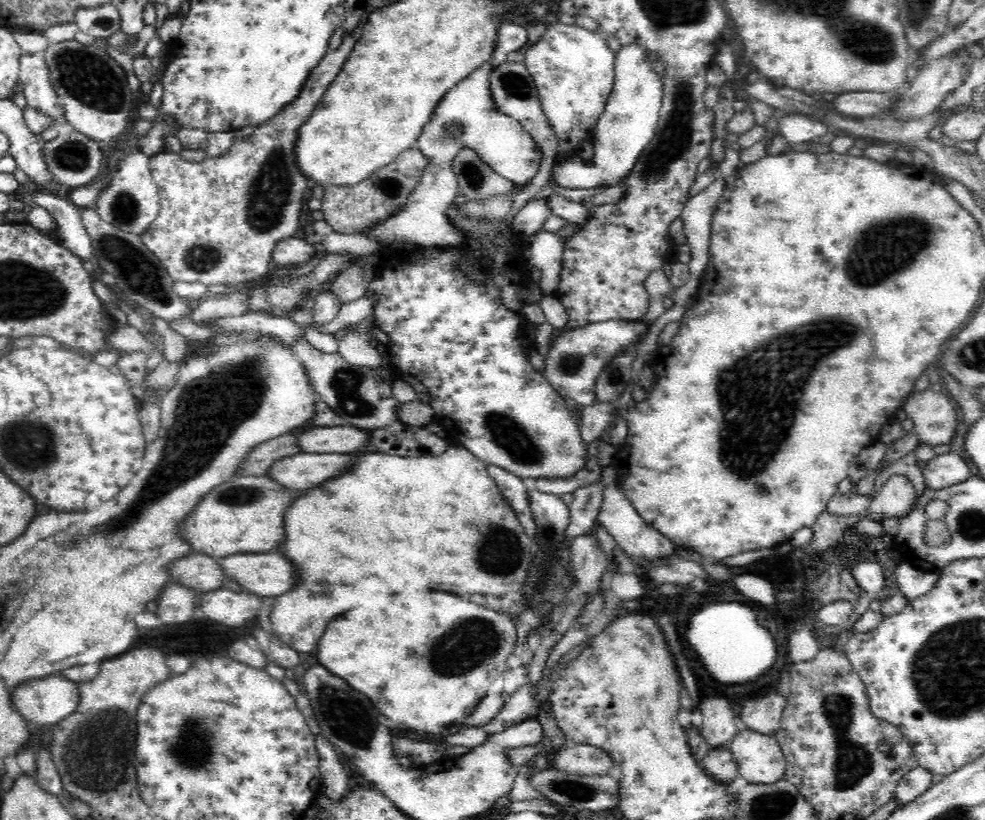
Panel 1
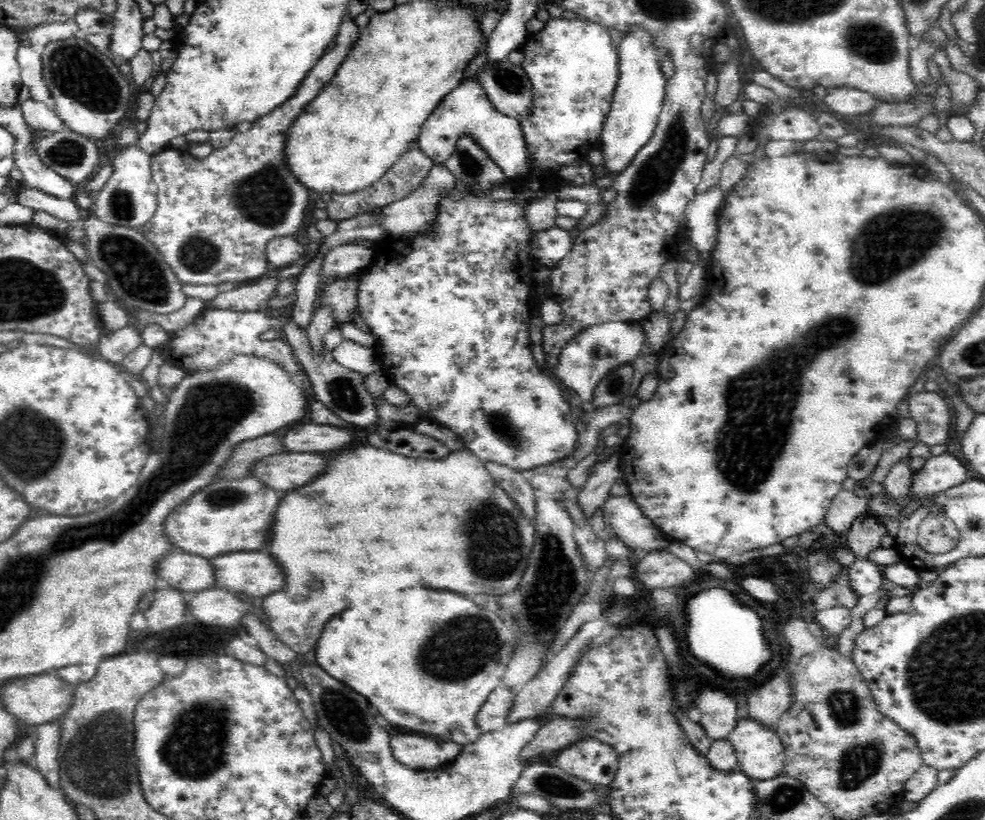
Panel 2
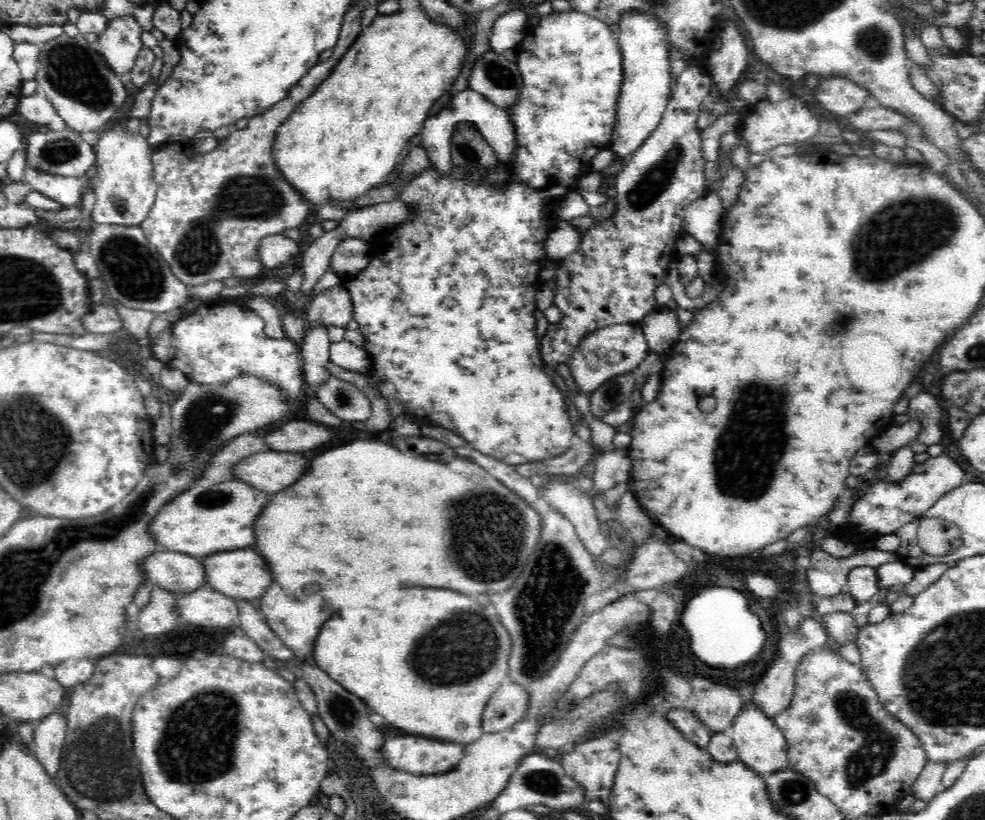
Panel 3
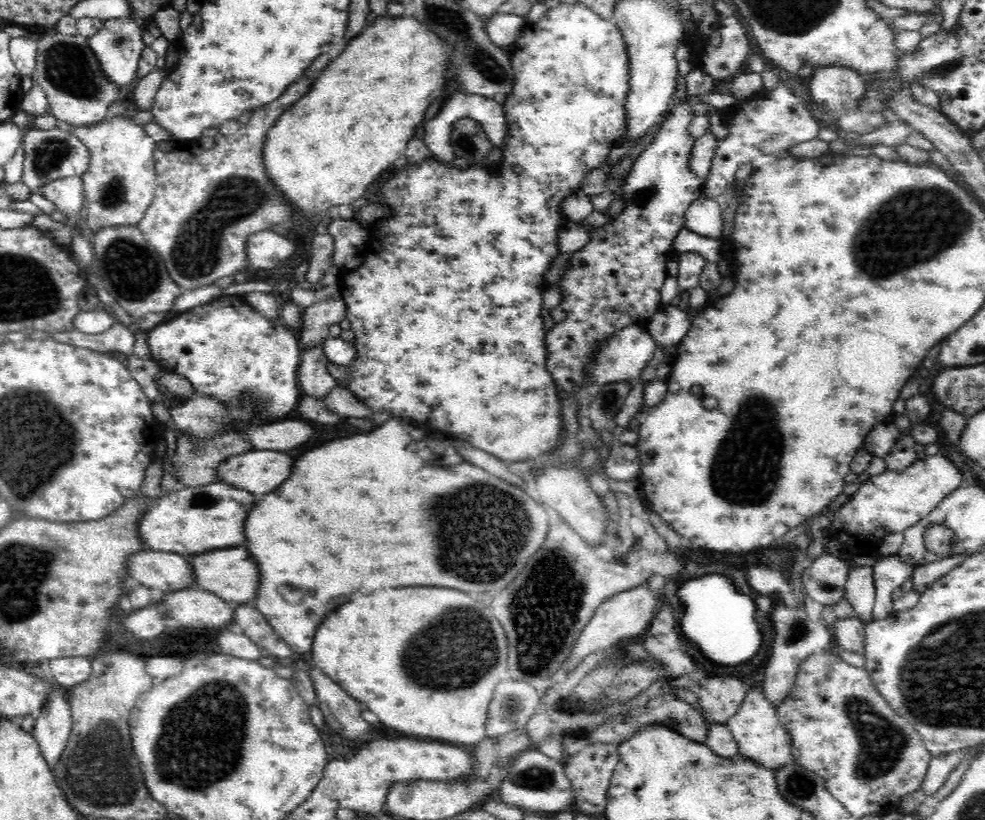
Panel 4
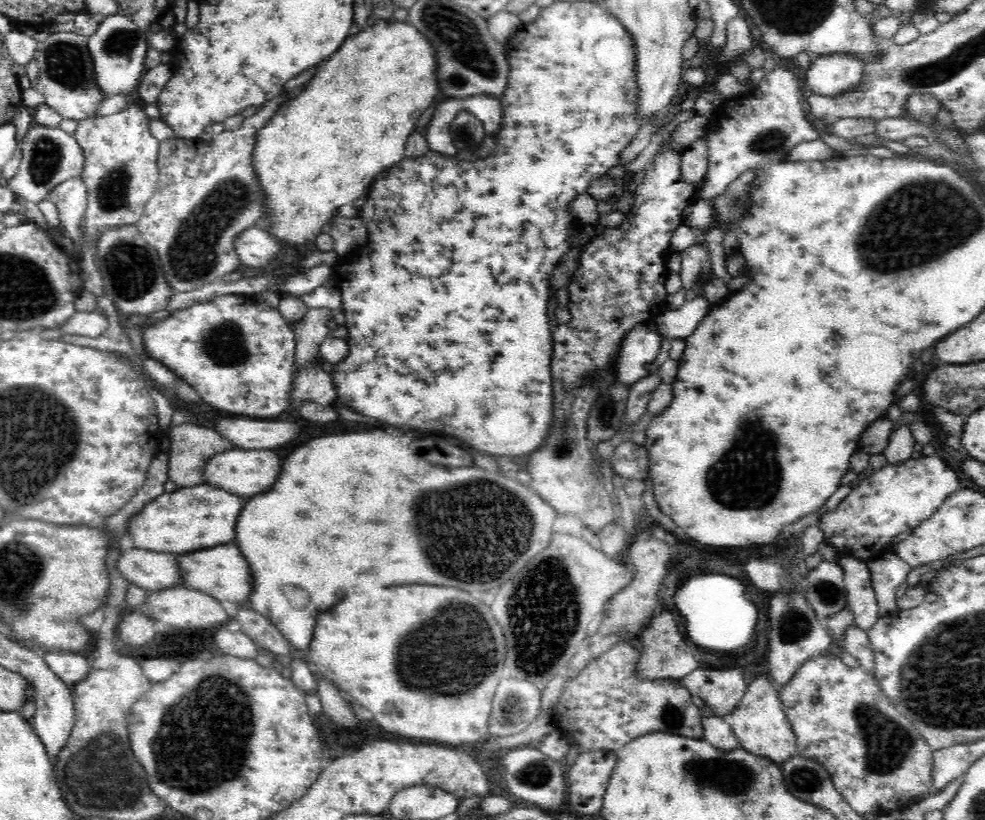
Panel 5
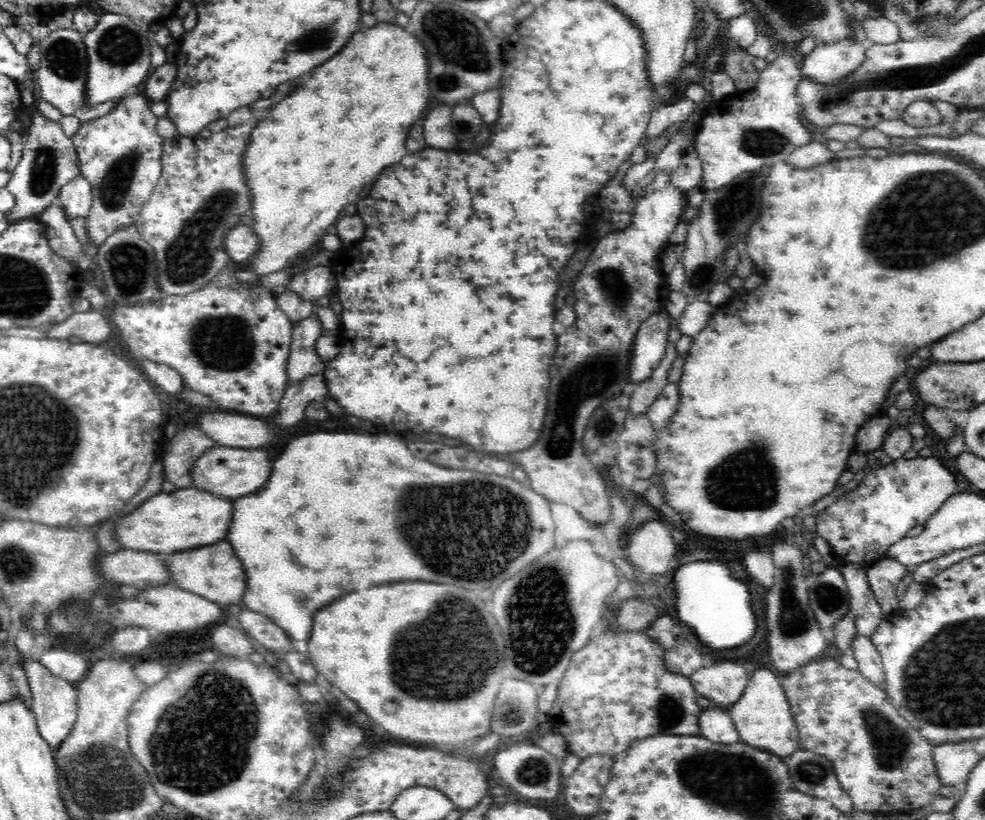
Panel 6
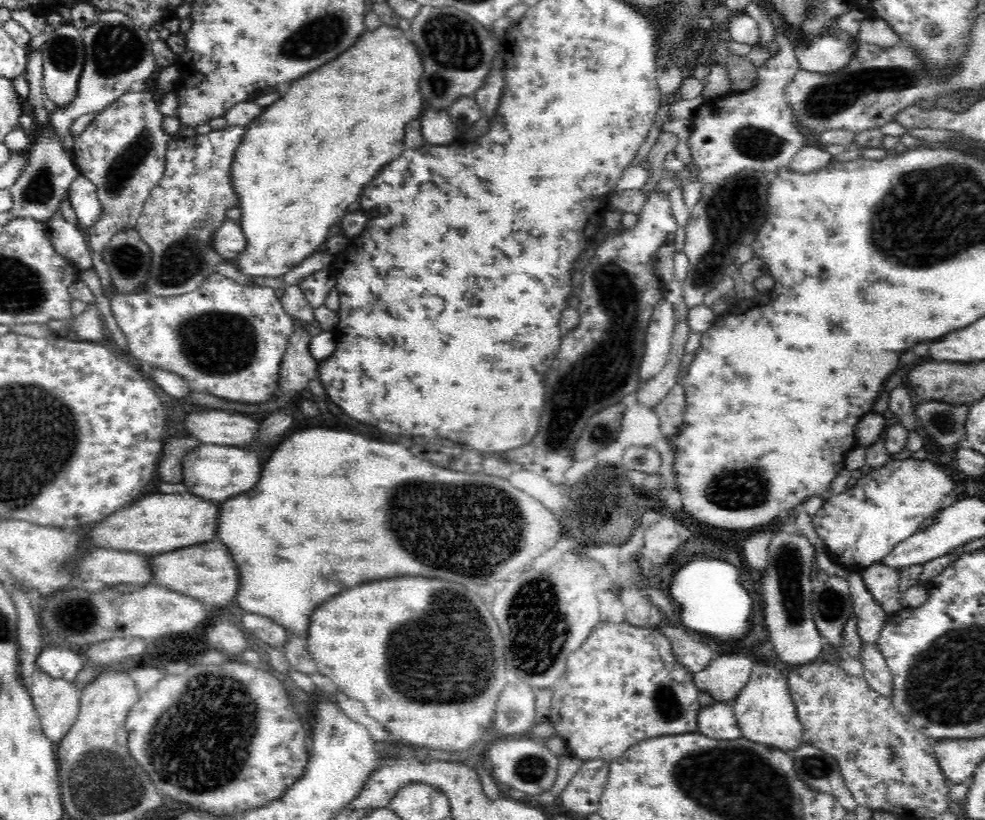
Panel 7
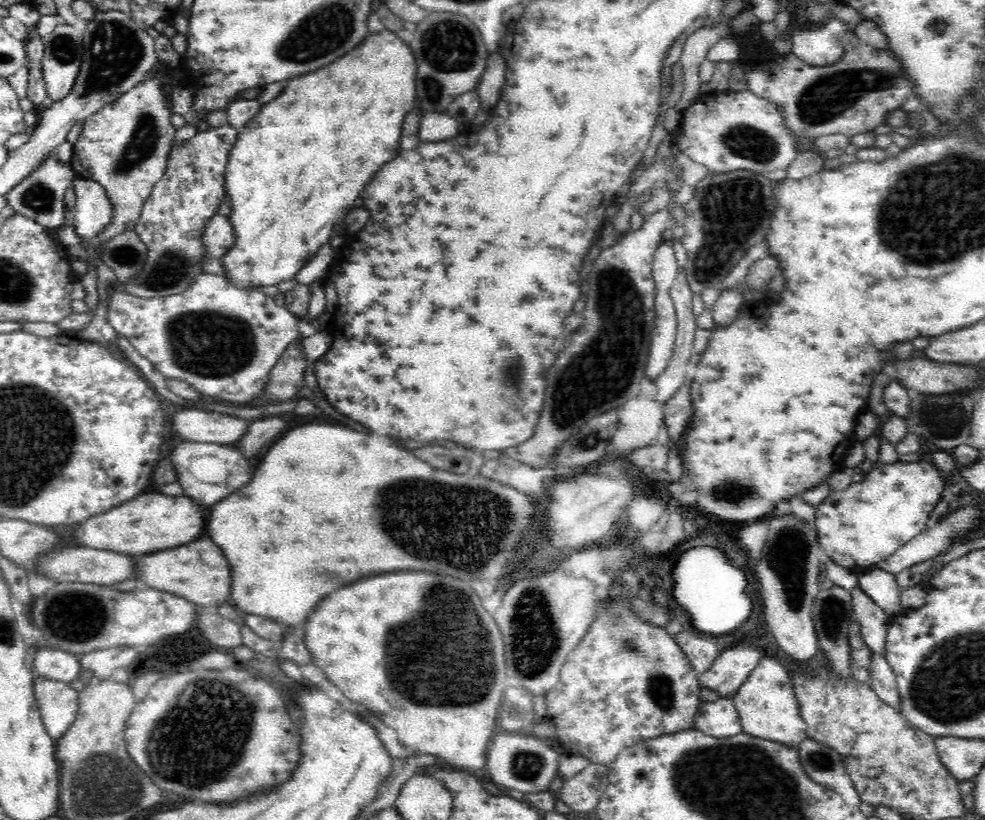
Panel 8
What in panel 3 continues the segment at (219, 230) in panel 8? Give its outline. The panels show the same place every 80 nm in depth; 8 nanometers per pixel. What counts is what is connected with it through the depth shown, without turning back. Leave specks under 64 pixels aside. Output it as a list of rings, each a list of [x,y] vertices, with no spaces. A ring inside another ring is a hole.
[[[280,233],[265,236],[258,243],[258,257],[264,268],[278,267],[298,256],[299,252],[299,244]]]

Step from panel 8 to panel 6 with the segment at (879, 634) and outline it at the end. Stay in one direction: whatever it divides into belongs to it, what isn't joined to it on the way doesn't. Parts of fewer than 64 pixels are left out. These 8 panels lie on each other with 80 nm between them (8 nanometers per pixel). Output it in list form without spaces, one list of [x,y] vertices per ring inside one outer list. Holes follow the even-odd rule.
[[[853,562],[840,563],[838,568],[841,570],[843,585],[849,592],[849,612],[855,615],[857,634],[871,638],[884,614],[869,585],[866,569]]]

